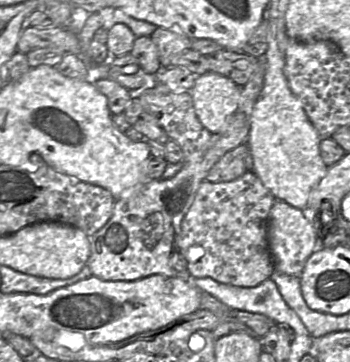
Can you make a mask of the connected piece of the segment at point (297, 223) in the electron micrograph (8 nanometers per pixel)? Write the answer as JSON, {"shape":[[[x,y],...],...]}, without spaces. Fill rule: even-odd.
{"shape":[[[276,199],[269,215],[268,244],[274,269],[300,277],[306,261],[318,246],[320,246],[320,240],[312,221],[307,218],[301,209]]]}

